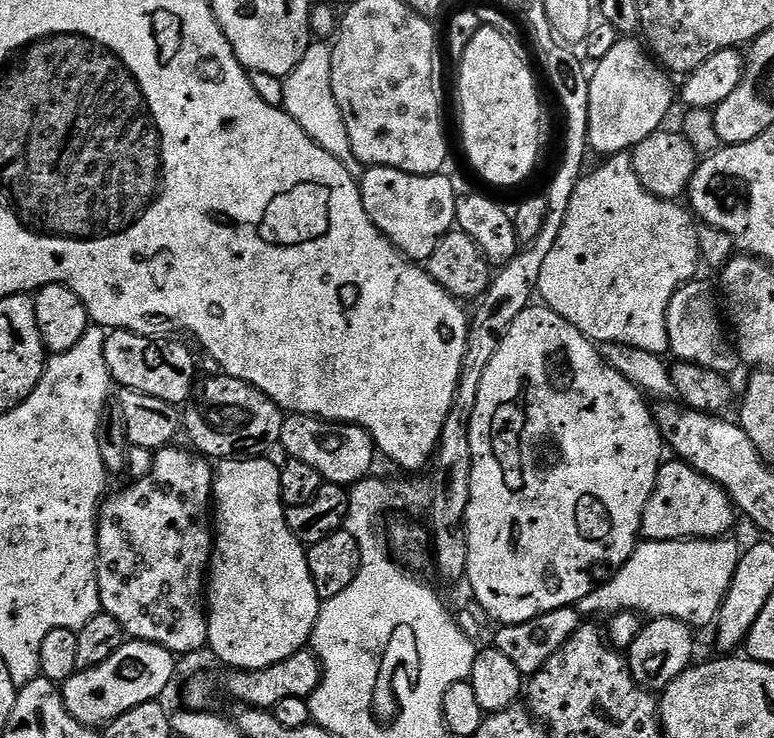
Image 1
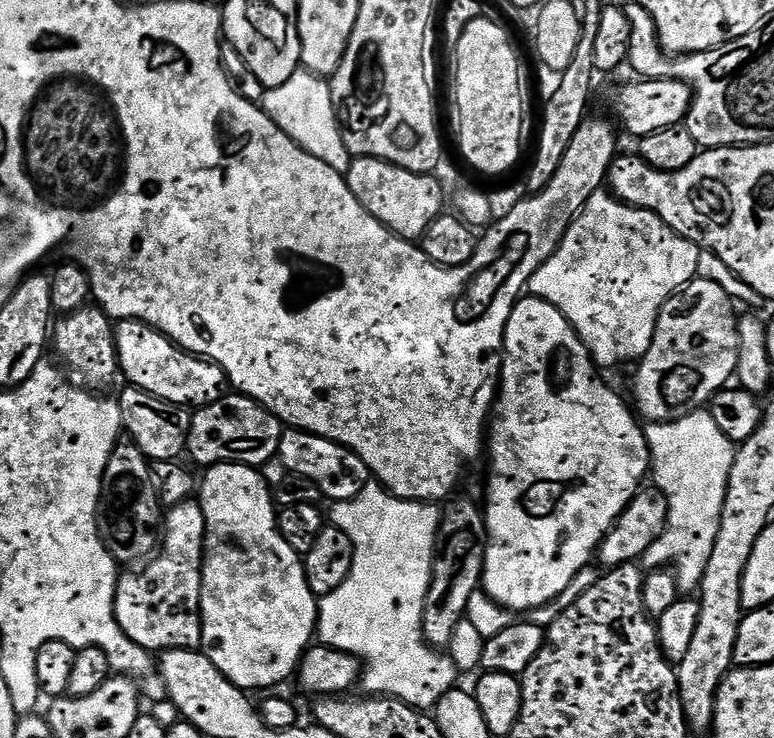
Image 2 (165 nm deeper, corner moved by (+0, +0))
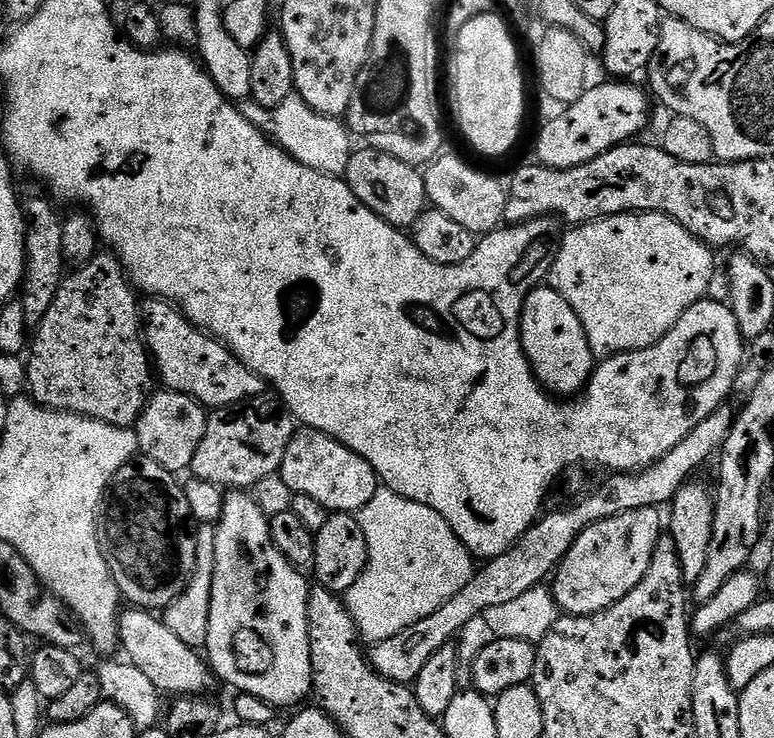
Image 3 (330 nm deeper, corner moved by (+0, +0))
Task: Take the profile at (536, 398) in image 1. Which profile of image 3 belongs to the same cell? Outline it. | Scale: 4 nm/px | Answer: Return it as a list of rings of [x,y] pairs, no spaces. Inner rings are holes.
[[[547,286],[532,289],[520,311],[520,341],[532,367],[532,373],[539,380],[541,388],[560,398],[572,398],[583,393],[594,371],[594,357],[590,350],[590,342],[586,338],[586,330],[582,330],[582,322],[578,322],[578,314],[570,310],[570,302],[566,302],[562,294]]]

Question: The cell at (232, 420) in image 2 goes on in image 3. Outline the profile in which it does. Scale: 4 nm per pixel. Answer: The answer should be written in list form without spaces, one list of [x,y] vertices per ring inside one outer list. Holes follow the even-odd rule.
[[[267,395],[258,396],[255,400],[217,408],[209,415],[206,434],[202,434],[202,442],[198,442],[198,454],[194,454],[190,469],[193,477],[217,484],[224,490],[252,490],[262,478],[279,473],[282,458],[286,458],[286,446],[290,446],[290,438],[298,431],[298,421],[280,399],[268,399]]]

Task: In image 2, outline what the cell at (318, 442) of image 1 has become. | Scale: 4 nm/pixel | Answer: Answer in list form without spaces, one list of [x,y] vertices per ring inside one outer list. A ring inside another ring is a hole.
[[[285,427],[278,455],[288,467],[289,473],[306,477],[323,495],[325,492],[333,502],[354,498],[370,483],[366,462],[362,462],[362,458],[358,458],[356,452],[343,448],[333,440],[316,436],[312,432],[304,432],[300,428]]]

